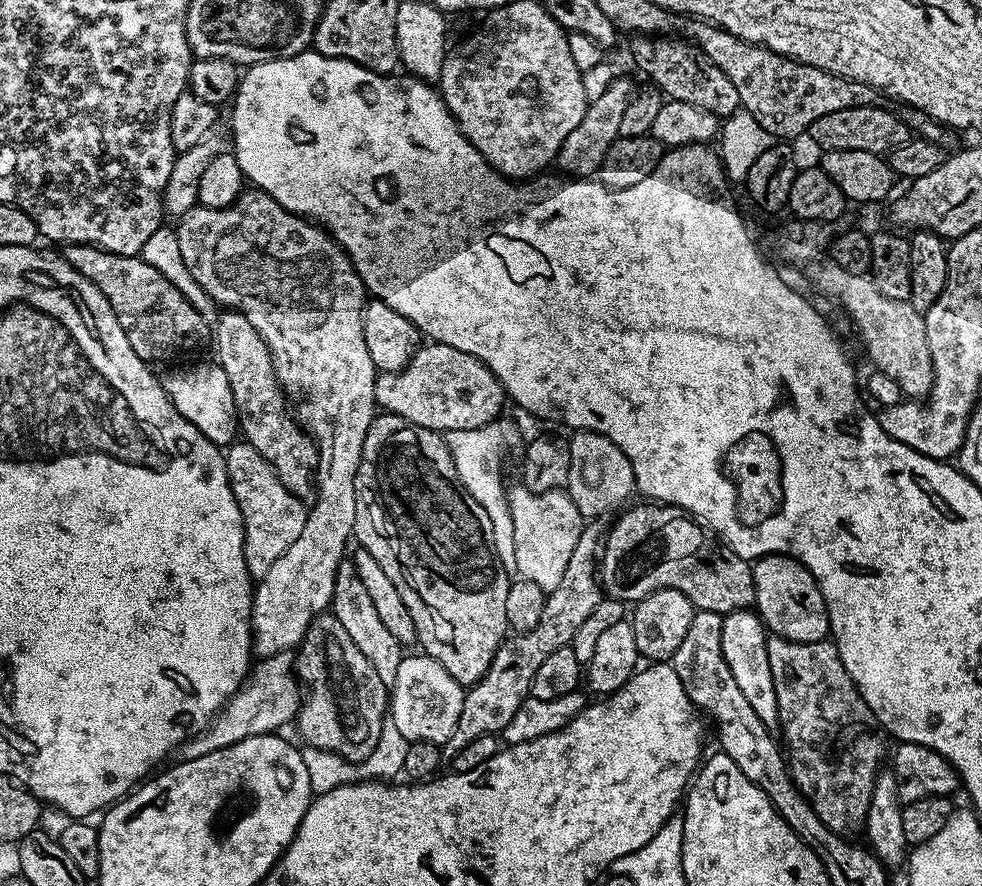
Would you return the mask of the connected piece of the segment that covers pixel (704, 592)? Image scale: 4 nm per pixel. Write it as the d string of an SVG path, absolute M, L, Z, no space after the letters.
M659 502L640 503L644 504L630 509L629 512L621 511L615 517L616 525L609 532L607 529L602 540L602 551L598 556L598 579L601 589L611 599L635 602L646 598L651 592L673 588L682 590L682 594L690 598L693 608L701 612L727 614L736 612L739 608L751 609L755 605L754 574L749 561L734 554L732 547L725 544L699 519Z

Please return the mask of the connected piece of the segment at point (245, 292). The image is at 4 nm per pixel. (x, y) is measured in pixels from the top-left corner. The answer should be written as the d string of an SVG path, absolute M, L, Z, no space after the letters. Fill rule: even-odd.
M248 190L243 194L237 196L234 203L225 208L202 208L195 207L191 208L188 212L184 213L183 216L179 217L178 223L180 225L175 225L174 231L176 237L178 238L178 246L182 246L182 259L186 261L186 270L190 270L190 274L194 274L194 282L198 282L198 286L202 286L202 290L206 290L206 294L210 299L216 301L217 305L224 310L235 310L242 313L246 319L250 322L250 326L254 326L254 330L258 332L261 338L266 342L266 346L270 350L272 355L272 365L276 371L276 380L280 384L280 387L287 399L290 401L291 407L294 409L295 419L298 421L301 428L308 433L316 442L316 449L320 452L320 457L318 458L318 470L316 471L316 499L311 507L308 508L308 517L306 522L302 526L302 534L298 534L298 538L294 538L294 542L290 542L290 550L286 550L286 554L282 554L282 558L278 558L278 562L274 562L274 566L270 566L270 570L266 570L266 574L258 581L255 585L254 591L252 593L252 618L250 621L250 648L253 653L257 652L257 657L263 658L265 656L276 656L280 652L287 652L289 650L295 649L299 645L300 641L303 640L304 634L308 629L310 622L316 617L317 614L323 613L325 609L331 605L332 595L334 594L334 578L338 574L338 566L340 561L345 559L346 552L344 552L344 547L347 546L348 540L353 539L354 529L356 527L356 475L358 474L358 466L360 465L360 459L362 458L362 442L366 442L366 430L370 430L372 425L372 419L378 415L378 405L376 402L376 378L377 371L374 366L374 362L370 362L370 350L366 350L366 338L362 338L362 318L364 317L364 305L366 303L366 289L364 283L360 280L360 275L356 273L356 267L352 265L352 260L348 257L348 253L328 235L327 231L321 225L305 218L302 216L295 216L294 213L288 212L282 206L278 206L278 202L274 202L274 198L270 198L270 194L259 190Z

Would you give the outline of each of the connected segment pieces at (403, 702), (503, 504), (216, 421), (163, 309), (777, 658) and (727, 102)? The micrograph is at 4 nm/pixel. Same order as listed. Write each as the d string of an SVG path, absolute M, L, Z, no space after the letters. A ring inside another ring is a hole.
M423 654L405 655L398 666L398 678L390 685L390 723L398 726L398 734L409 742L434 742L444 745L458 726L466 688L454 679L434 658Z
M497 418L490 421L486 426L474 430L454 430L447 433L446 439L462 486L466 486L466 490L478 501L482 506L482 510L486 510L486 514L490 514L490 526L494 530L496 557L500 559L501 566L509 574L512 574L516 572L516 563L514 562L514 518L508 513L508 498L506 487L504 488L504 468L500 463L504 460L504 451L516 440L516 428L510 421L504 419Z
M219 362L212 364L188 364L177 372L163 377L162 383L168 396L174 402L178 414L186 418L186 422L194 422L210 442L228 446L237 439L238 417L234 406L234 394L230 390L230 382L226 378L226 370L222 370Z
M69 244L63 249L62 255L70 266L74 266L74 270L78 270L78 274L82 274L82 278L94 282L94 286L102 290L106 302L110 302L118 318L118 326L126 330L126 339L129 340L130 346L134 346L134 354L138 354L138 358L146 362L168 360L171 356L178 355L179 352L192 352L195 348L202 347L207 340L209 343L209 321L204 320L202 314L194 310L192 303L165 276L158 274L154 266L147 264L140 256L114 254L95 248L92 244Z
M772 634L768 638L766 654L770 654L770 674L774 674L774 694L778 694L778 728L784 731L782 744L791 761L794 782L830 830L840 836L855 837L855 832L859 828L861 831L868 818L870 794L874 794L876 776L882 771L883 764L880 763L884 760L886 733L870 706L866 706L866 698L862 698L850 674L846 674L846 666L842 666L842 658L831 639L807 644Z
M636 34L631 37L632 56L636 64L649 76L651 83L667 99L678 102L690 102L690 106L702 106L702 110L710 110L710 114L721 118L733 116L741 111L742 105L738 98L738 89L734 82L726 78L726 74L701 48L684 38L673 38L668 34L658 36L646 36Z

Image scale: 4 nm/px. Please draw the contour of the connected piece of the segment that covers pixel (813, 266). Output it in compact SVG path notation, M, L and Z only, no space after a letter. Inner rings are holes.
M821 258L815 262L809 263L808 280L824 296L829 296L836 304L841 304L848 311L848 316L852 319L852 324L856 327L856 332L860 335L860 340L864 343L864 352L872 359L871 367L882 374L890 374L894 382L898 382L901 393L908 398L927 397L928 391L932 388L934 382L934 362L930 358L930 342L926 342L926 326L924 317L911 300L895 300L886 298L878 286L874 286L871 275L850 274L838 262L831 258Z

